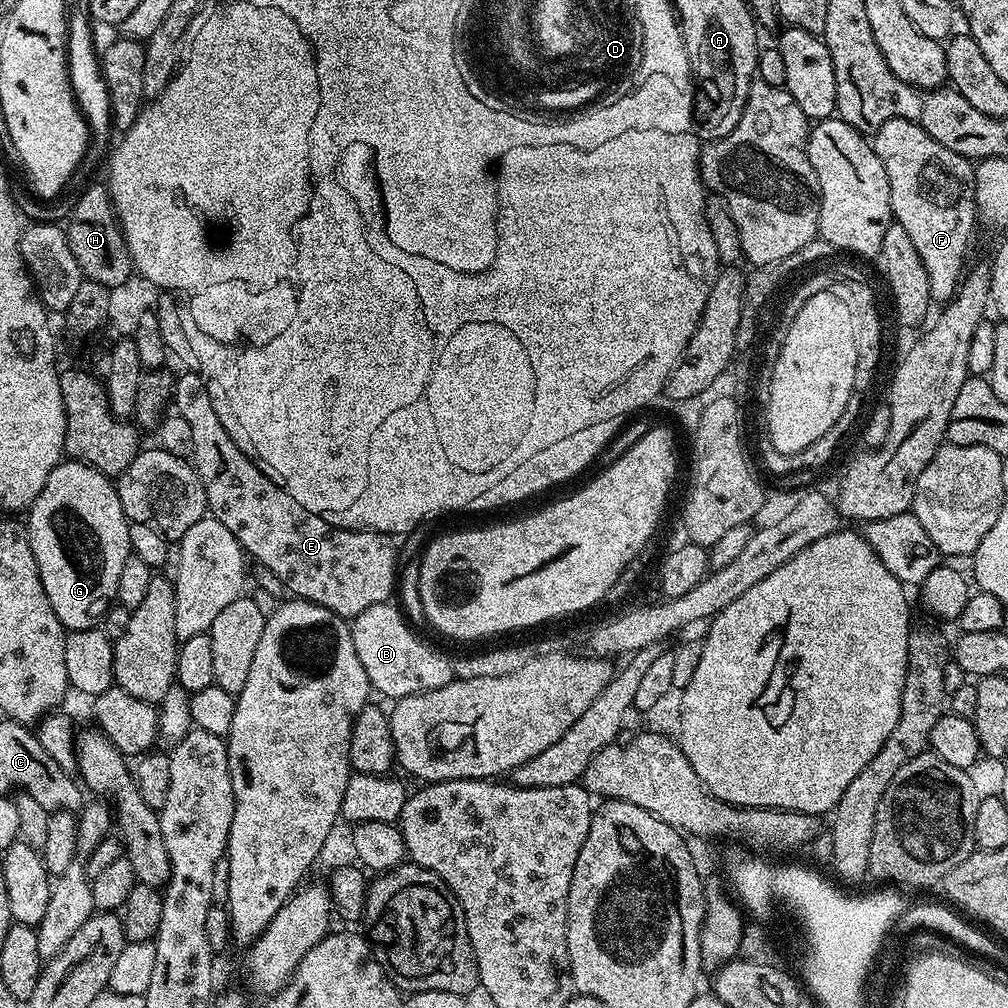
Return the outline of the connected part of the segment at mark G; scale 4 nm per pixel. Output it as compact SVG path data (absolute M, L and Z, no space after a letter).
M65 459L54 470L50 470L50 478L46 478L42 494L38 494L31 508L27 509L26 527L30 550L33 551L46 597L50 600L54 614L68 632L97 627L104 619L106 610L116 600L118 578L132 550L129 523L116 493L115 483L81 460Z

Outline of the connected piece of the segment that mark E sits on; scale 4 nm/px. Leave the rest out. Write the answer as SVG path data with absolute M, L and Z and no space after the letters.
M184 370L177 375L171 403L176 404L175 415L184 416L191 429L194 444L190 460L204 487L208 499L207 511L215 520L222 522L222 526L226 526L234 538L238 538L245 553L259 567L274 570L293 597L326 606L326 610L345 618L354 618L362 614L362 610L370 610L370 606L386 604L393 599L398 588L398 564L396 566L396 548L392 545L394 540L391 535L328 524L322 517L315 516L294 502L294 498L290 498L284 488L260 472L256 463L237 446L230 434L226 434L226 426L222 426L214 410L207 383L199 371Z

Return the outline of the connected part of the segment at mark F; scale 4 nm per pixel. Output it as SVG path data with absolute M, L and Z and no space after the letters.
M890 118L890 122L884 122L874 133L871 141L874 154L878 154L878 158L882 158L882 166L886 166L886 178L890 178L892 219L902 226L902 230L906 230L910 242L914 242L914 250L918 250L918 258L922 258L922 266L926 266L926 278L930 278L933 301L947 302L956 295L956 289L960 286L966 271L964 255L968 252L972 231L978 228L976 169L973 161L962 154L954 154L954 150L946 150L942 142L934 142L934 138L930 138L922 126L906 118Z

